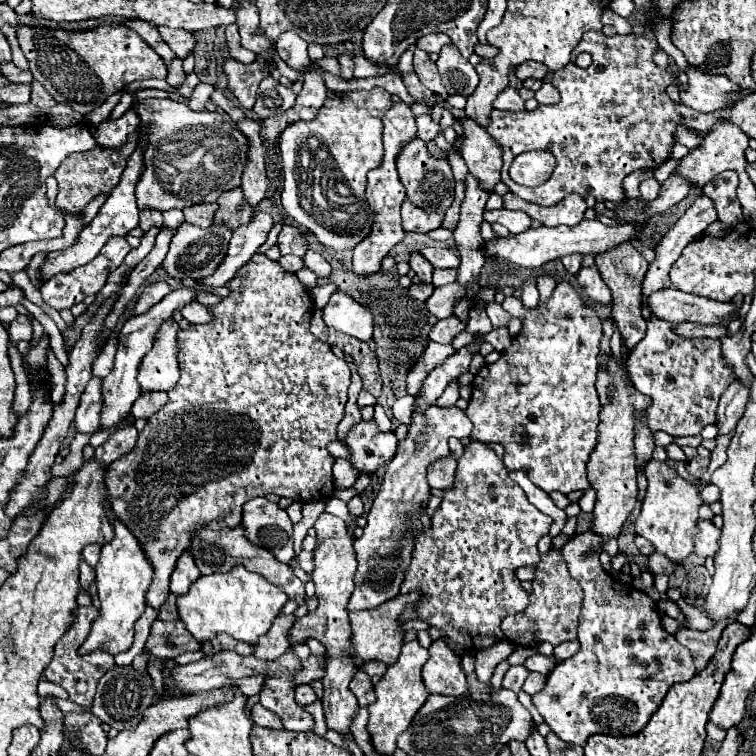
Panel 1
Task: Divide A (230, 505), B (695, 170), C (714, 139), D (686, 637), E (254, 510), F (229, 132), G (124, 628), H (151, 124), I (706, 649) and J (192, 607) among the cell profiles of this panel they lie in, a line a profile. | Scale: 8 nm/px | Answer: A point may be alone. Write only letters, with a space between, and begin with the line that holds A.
A
B C
D I
E
F H
G
J

